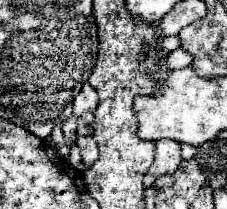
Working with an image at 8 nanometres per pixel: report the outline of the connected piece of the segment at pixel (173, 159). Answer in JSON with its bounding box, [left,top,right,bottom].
[149,140,181,178]

